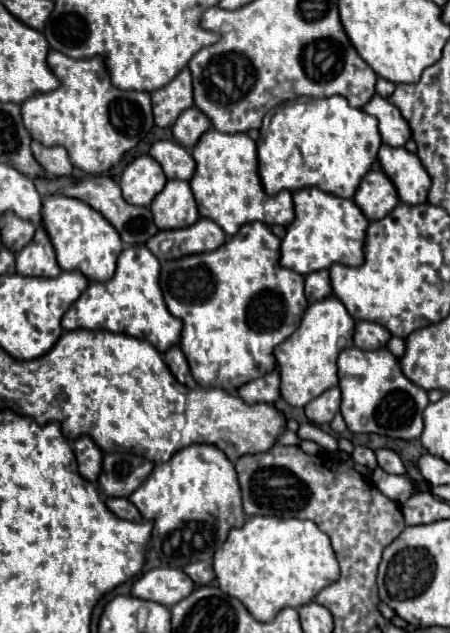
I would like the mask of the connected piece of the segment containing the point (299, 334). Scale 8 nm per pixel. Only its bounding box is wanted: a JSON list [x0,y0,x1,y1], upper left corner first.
[276,296,356,406]

